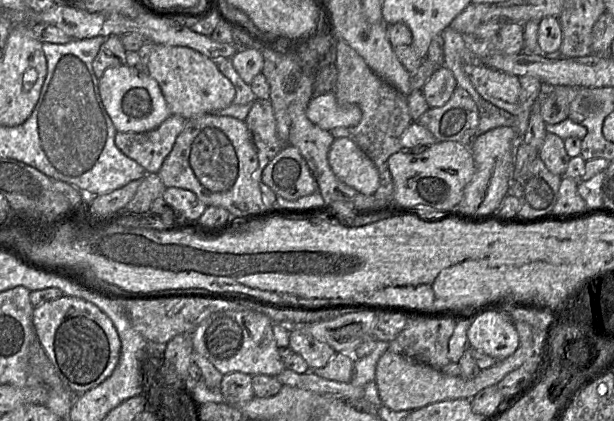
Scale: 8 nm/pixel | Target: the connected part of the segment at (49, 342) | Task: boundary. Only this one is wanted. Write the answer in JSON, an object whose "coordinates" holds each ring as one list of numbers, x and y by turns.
{"coordinates":[[64,295,34,307,32,321,37,339,57,374,76,395,95,388,113,373,119,362,121,341,111,319,93,303]]}

